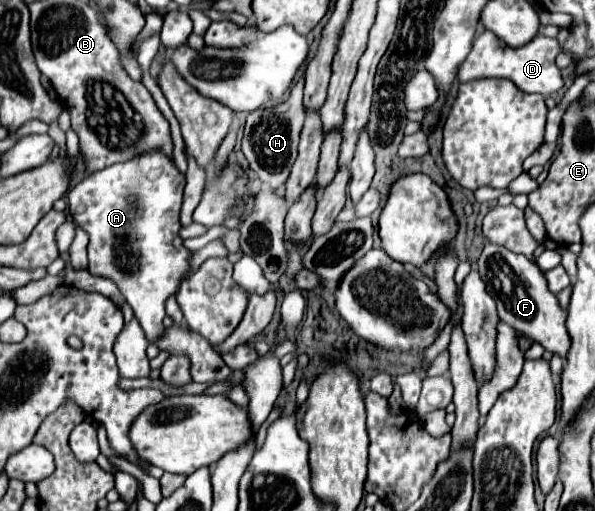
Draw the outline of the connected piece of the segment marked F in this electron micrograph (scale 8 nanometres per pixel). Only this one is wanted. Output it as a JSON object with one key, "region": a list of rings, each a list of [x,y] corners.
{"region":[[[486,243],[480,259],[478,259],[480,279],[486,283],[488,295],[496,301],[498,317],[524,333],[532,341],[544,345],[550,353],[560,353],[562,359],[570,349],[570,337],[566,331],[566,309],[560,307],[558,297],[548,291],[548,283],[540,267],[522,253],[514,253],[502,245]]]}

